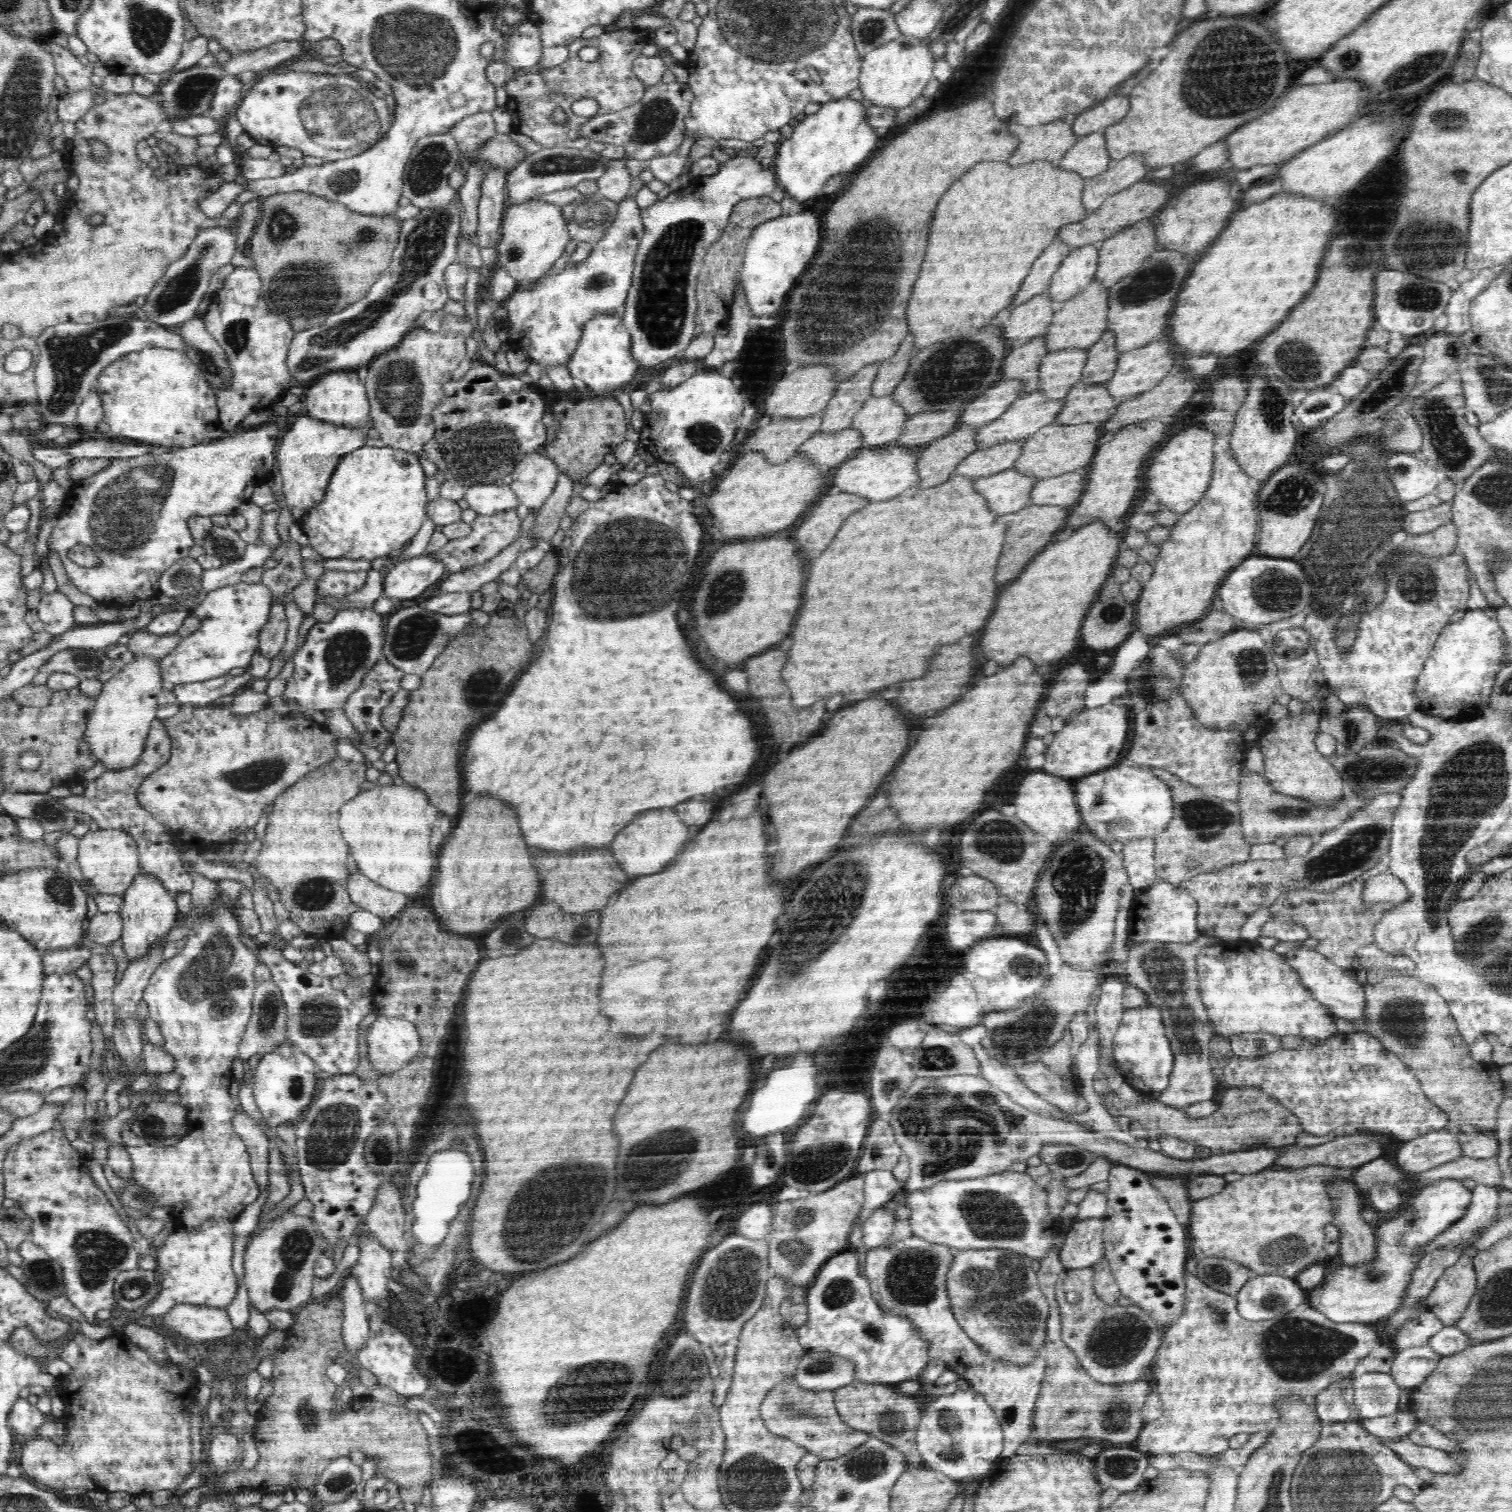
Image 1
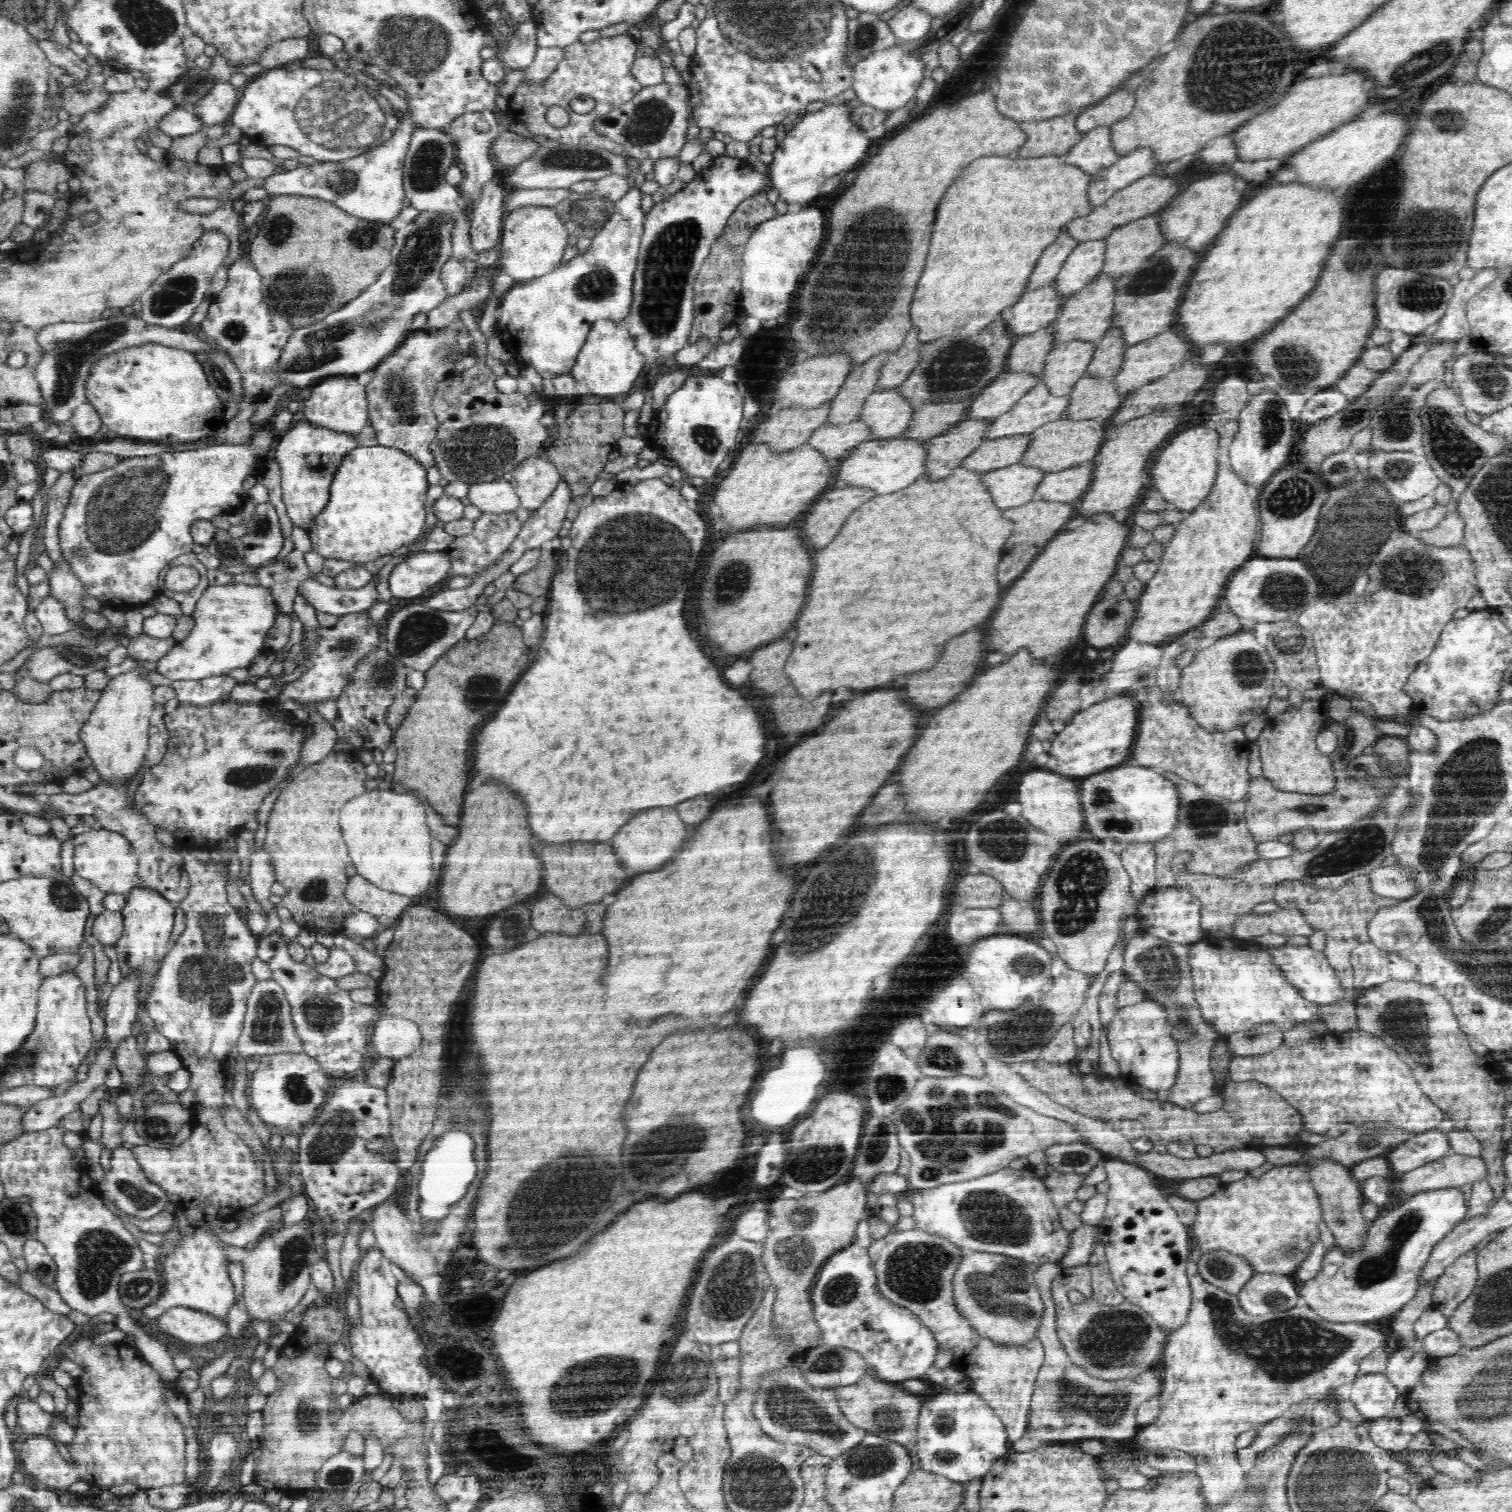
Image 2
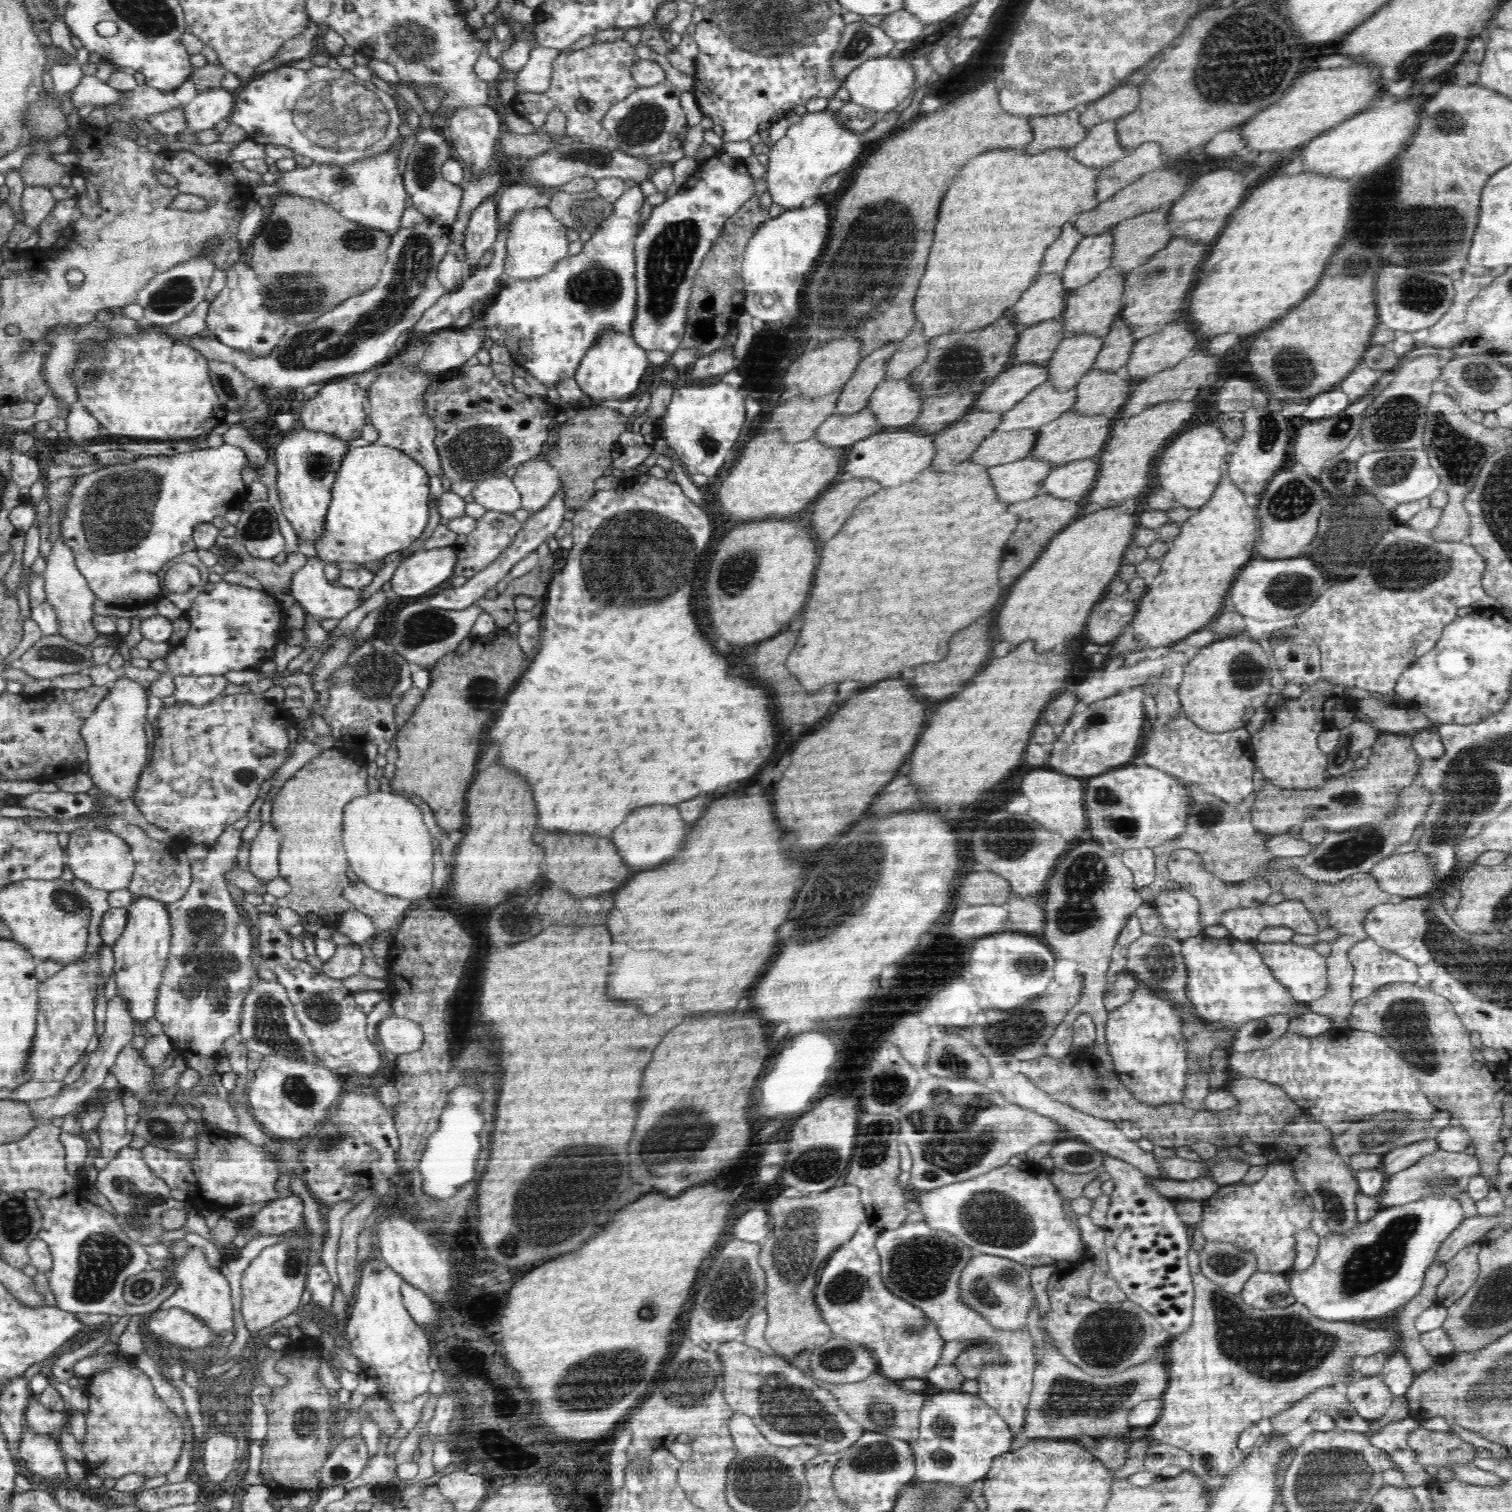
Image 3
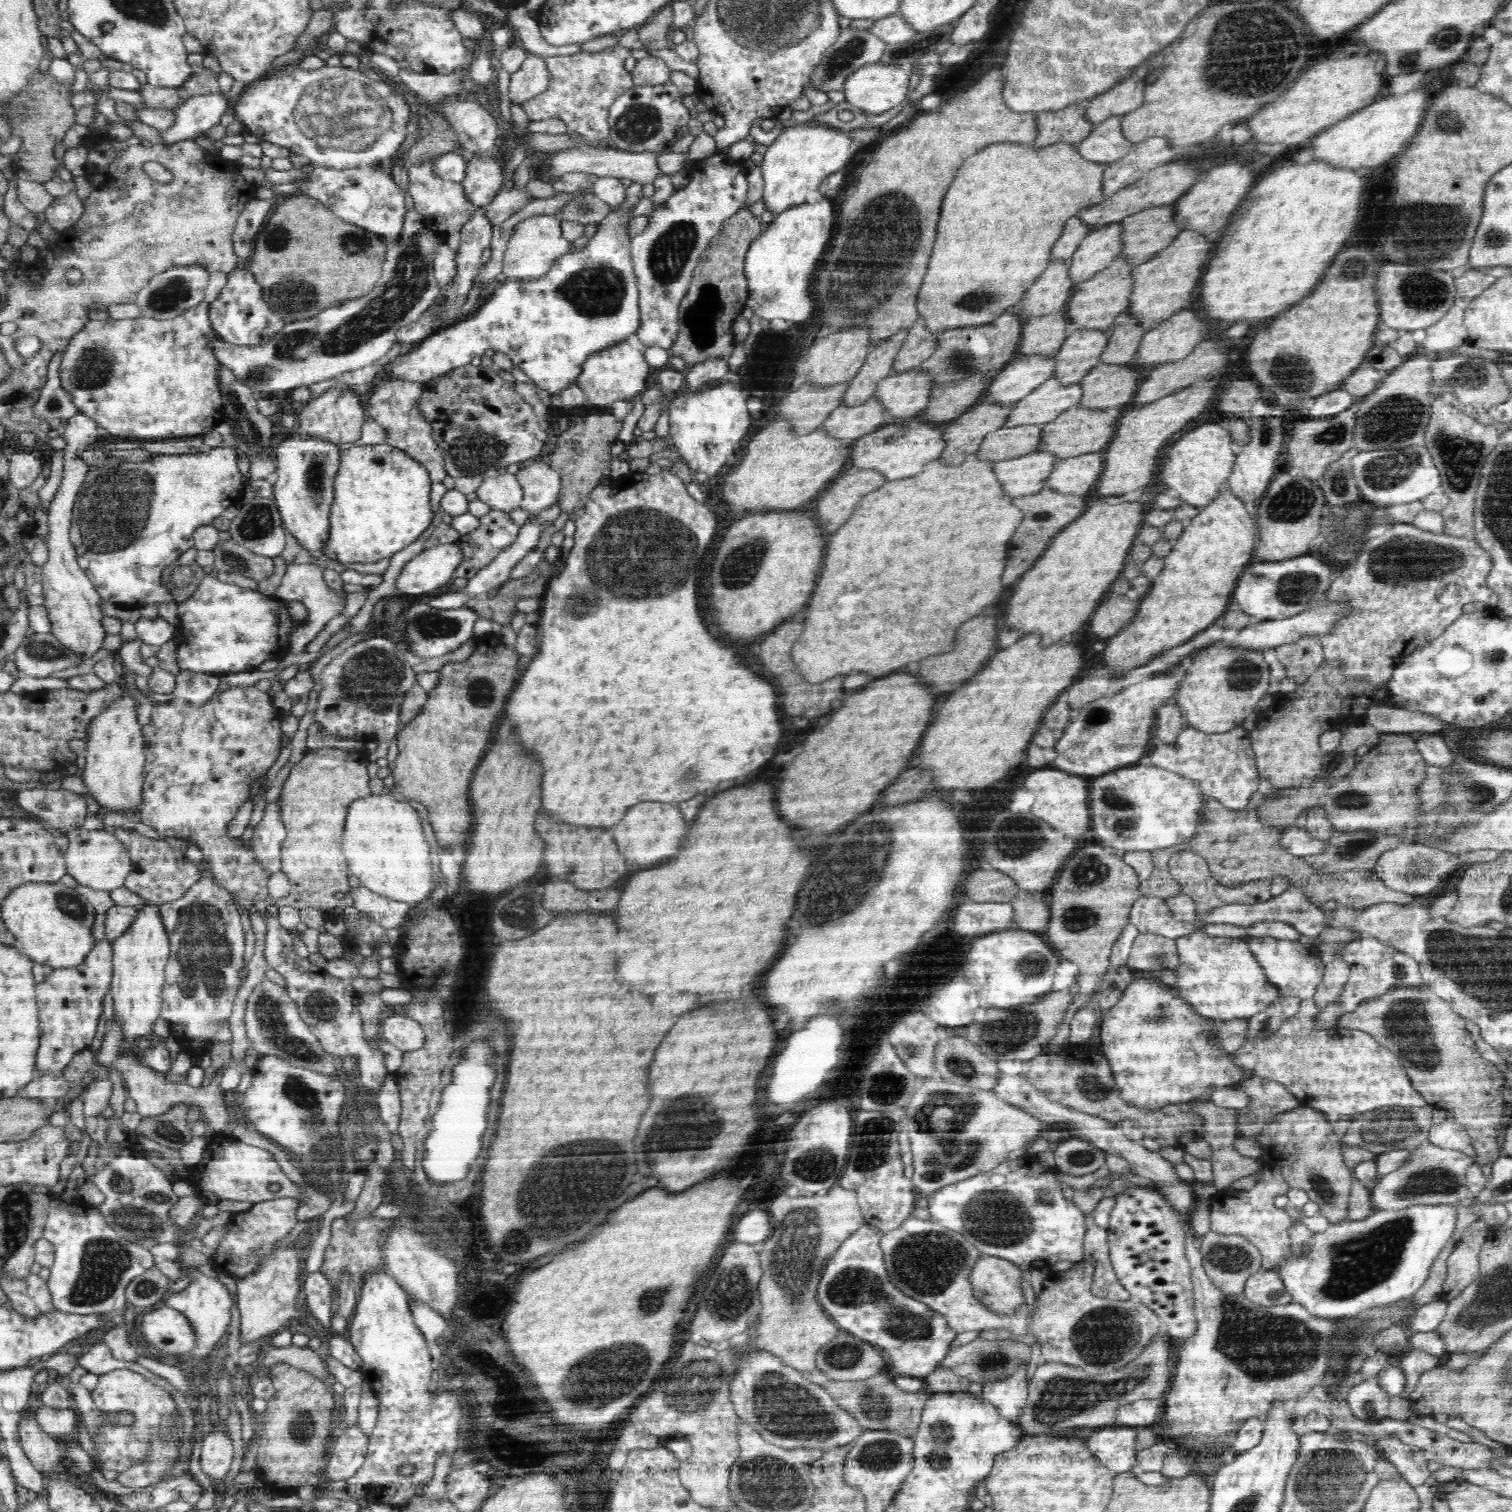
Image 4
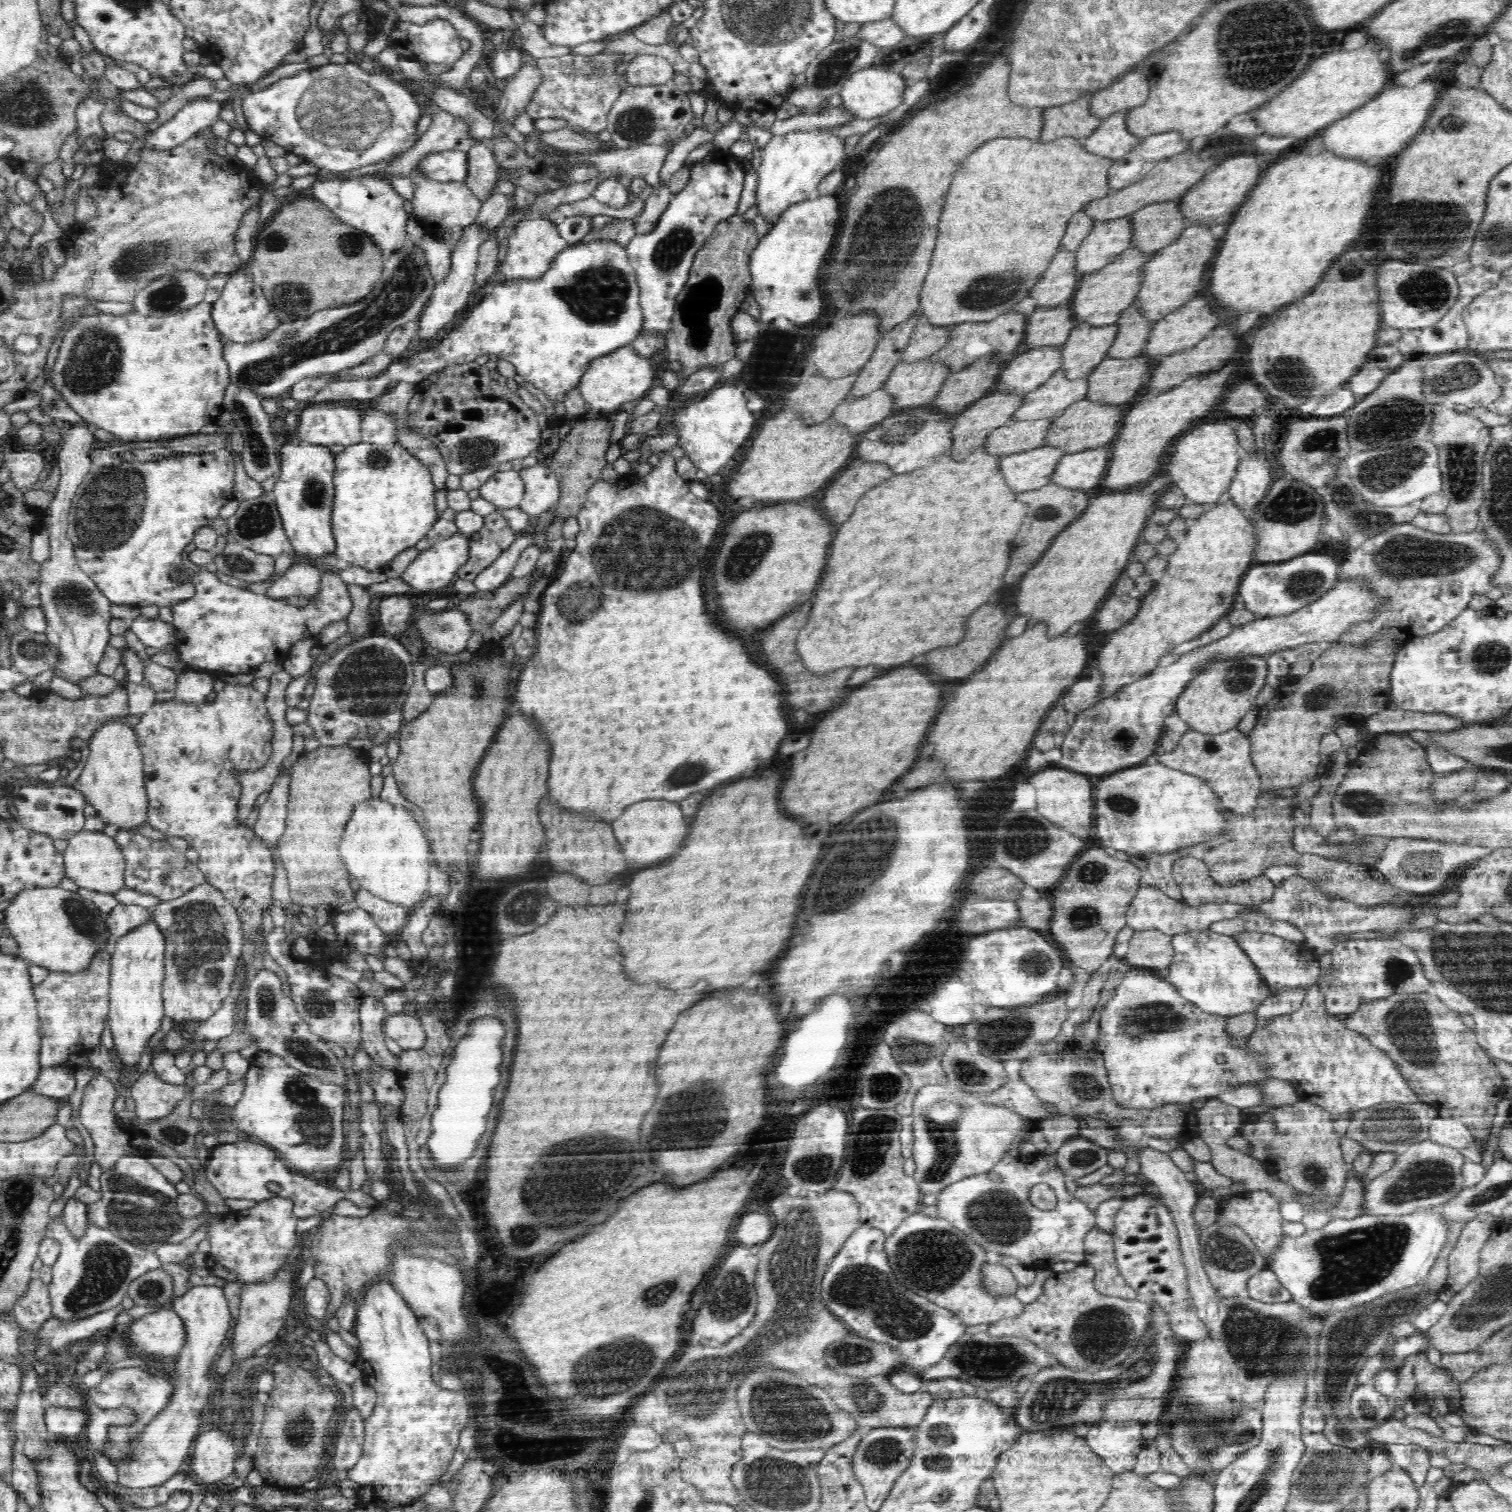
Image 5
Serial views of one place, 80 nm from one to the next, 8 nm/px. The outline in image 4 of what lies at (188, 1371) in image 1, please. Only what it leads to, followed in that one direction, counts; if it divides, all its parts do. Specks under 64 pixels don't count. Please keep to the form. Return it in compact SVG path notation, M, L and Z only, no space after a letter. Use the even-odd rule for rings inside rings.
M118 1369L99 1375L98 1384L96 1384L94 1390L91 1390L91 1395L96 1408L102 1412L132 1412L132 1416L134 1416L134 1422L130 1426L106 1422L106 1424L100 1426L98 1434L91 1436L94 1443L94 1456L98 1459L98 1466L95 1466L95 1469L100 1472L106 1470L120 1474L148 1459L149 1445L157 1438L157 1435L161 1434L161 1431L170 1431L175 1426L176 1416L179 1416L176 1403L168 1392L130 1369ZM38 1390L33 1392L22 1410L22 1420L19 1427L19 1440L24 1455L32 1462L34 1469L43 1474L63 1468L62 1445L55 1438L46 1435L35 1421L35 1410L39 1405Z

